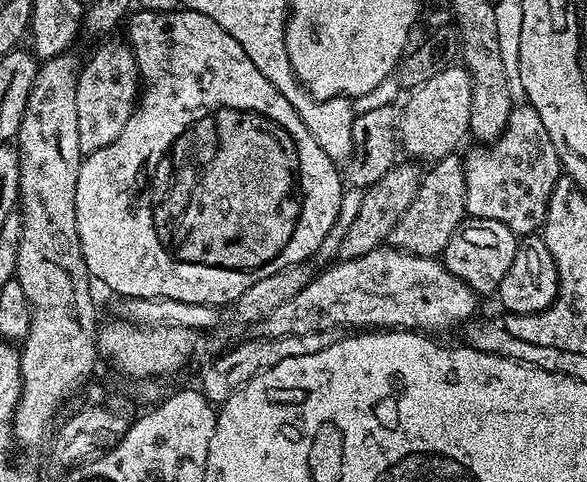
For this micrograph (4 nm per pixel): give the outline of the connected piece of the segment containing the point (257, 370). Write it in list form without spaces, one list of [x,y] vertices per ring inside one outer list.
[[[335,331],[315,332],[314,334],[294,334],[293,336],[283,336],[282,338],[270,338],[263,334],[256,334],[253,340],[244,340],[241,344],[233,346],[229,352],[224,352],[208,369],[204,372],[204,377],[198,383],[199,391],[204,393],[214,406],[224,404],[236,391],[250,378],[270,370],[270,366],[278,366],[278,362],[283,362],[285,358],[302,358],[302,354],[318,354],[318,350],[326,350],[337,340]]]

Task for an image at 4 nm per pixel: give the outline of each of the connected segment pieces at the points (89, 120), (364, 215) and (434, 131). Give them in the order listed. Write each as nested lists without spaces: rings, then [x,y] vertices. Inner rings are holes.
[[[123,39],[111,40],[104,42],[109,44],[102,45],[88,61],[83,61],[78,76],[78,134],[84,154],[110,146],[126,130],[126,122],[130,122],[142,91],[135,51]]]
[[[393,164],[390,170],[386,170],[386,174],[382,174],[382,178],[378,178],[378,182],[363,189],[362,206],[358,206],[358,215],[354,222],[350,222],[348,232],[342,241],[343,259],[362,258],[362,254],[370,254],[370,250],[381,247],[387,241],[390,230],[398,226],[398,218],[402,218],[402,214],[410,210],[410,202],[414,202],[422,179],[421,169],[416,169],[417,165],[412,164]]]
[[[463,66],[446,67],[409,96],[412,97],[405,102],[404,112],[402,108],[398,116],[399,147],[417,156],[412,157],[417,161],[435,162],[453,155],[460,139],[469,135],[472,80],[468,76],[468,69]]]

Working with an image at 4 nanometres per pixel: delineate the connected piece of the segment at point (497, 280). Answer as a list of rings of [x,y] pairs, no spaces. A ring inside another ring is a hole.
[[[468,218],[446,242],[442,253],[442,263],[450,274],[454,274],[466,286],[470,286],[477,294],[495,293],[499,289],[502,278],[506,278],[506,270],[510,270],[510,262],[514,262],[514,254],[518,236],[510,228],[496,220],[480,220]]]

